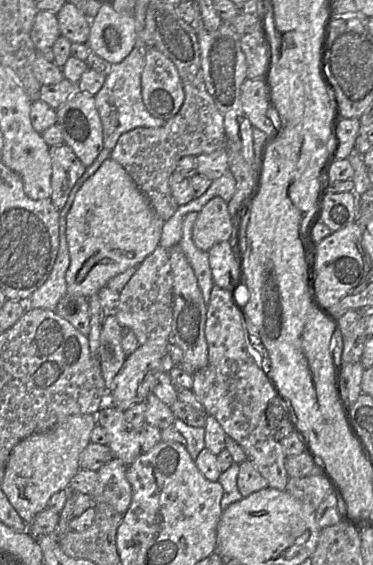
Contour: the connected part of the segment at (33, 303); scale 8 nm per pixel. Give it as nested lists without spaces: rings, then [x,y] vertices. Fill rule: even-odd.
[[[104,148],[95,161],[88,167],[72,188],[66,204],[59,211],[59,248],[53,269],[45,283],[35,291],[27,302],[27,309],[48,309],[55,311],[60,299],[67,292],[66,273],[70,264],[70,255],[66,238],[67,214],[75,196],[83,183],[97,171],[101,164],[111,157],[112,150]]]

